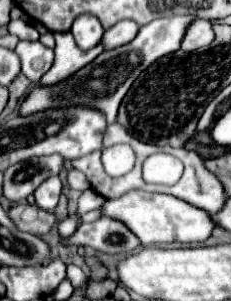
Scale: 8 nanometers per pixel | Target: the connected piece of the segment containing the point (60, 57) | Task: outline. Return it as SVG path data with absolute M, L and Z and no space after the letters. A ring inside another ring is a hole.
M71 32L55 34L55 62L51 70L41 78L39 84L55 84L63 78L69 78L75 74L75 70L87 66L93 58L97 58L103 52L103 42L93 46L91 50L79 50Z

